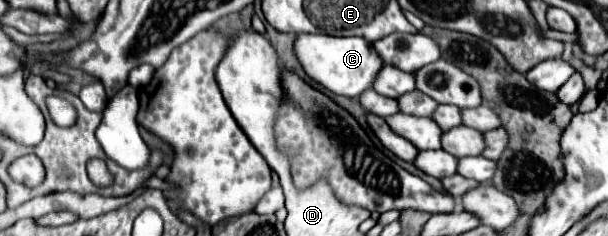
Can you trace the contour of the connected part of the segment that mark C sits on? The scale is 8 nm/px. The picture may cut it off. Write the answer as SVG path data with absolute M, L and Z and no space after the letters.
M301 33L293 43L293 51L303 71L313 81L323 85L331 93L345 95L345 97L359 97L365 89L369 89L383 65L373 45L363 37L333 37L333 35Z

